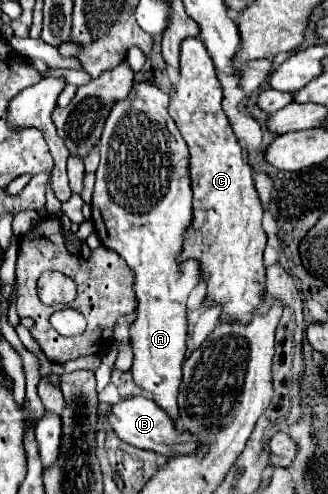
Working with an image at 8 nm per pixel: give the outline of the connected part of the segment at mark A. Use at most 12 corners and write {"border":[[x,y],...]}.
{"border":[[140,83],[100,139],[92,221],[136,273],[130,373],[178,421],[196,259],[190,153]]}

